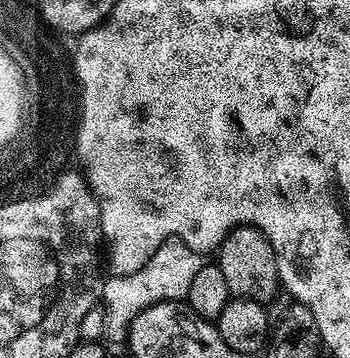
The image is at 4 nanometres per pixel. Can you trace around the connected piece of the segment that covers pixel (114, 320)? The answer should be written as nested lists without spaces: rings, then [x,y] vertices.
[[[172,239],[163,241],[161,247],[153,251],[149,263],[145,263],[141,271],[133,271],[133,275],[120,277],[108,276],[101,300],[104,335],[111,341],[122,342],[126,338],[131,320],[138,313],[162,301],[183,301],[189,295],[189,283],[193,283],[193,278],[197,271],[201,271],[204,263],[204,254],[193,251],[183,241]]]

